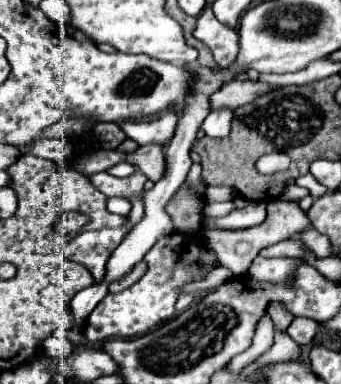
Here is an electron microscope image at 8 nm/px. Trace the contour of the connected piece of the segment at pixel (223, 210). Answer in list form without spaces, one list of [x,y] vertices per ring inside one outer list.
[[[227,201],[223,203],[206,203],[203,210],[201,211],[201,216],[206,217],[217,217],[225,216],[236,209],[233,201]]]

